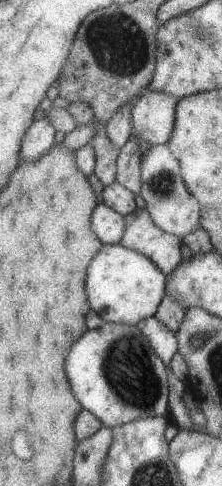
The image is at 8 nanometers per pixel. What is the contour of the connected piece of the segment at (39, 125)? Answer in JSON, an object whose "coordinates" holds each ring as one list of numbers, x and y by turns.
{"coordinates":[[47,116,42,119,33,120,32,125,28,127,22,139,20,147,20,157,28,161,36,161,44,153,50,151,50,147,56,143,54,141,55,129,50,125]]}

